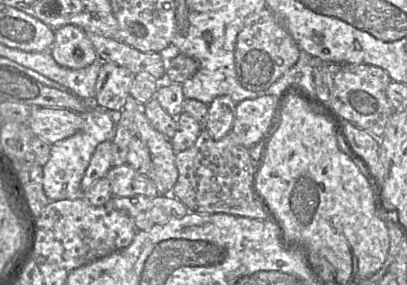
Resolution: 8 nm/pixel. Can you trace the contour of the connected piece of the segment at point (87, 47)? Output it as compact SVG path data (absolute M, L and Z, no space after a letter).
M68 24L54 31L54 43L50 50L60 66L81 69L97 60L97 53L85 30Z

